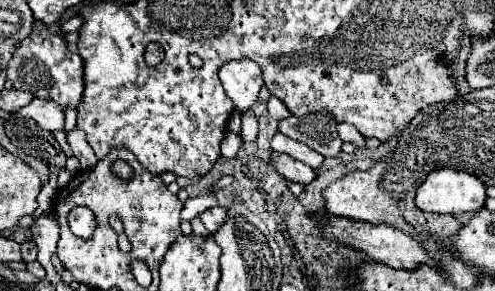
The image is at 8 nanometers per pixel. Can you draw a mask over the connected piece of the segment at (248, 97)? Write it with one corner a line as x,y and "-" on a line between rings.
232,60
220,68
220,80
228,98
236,104
238,110
250,108
260,92
262,72
260,66
252,60

